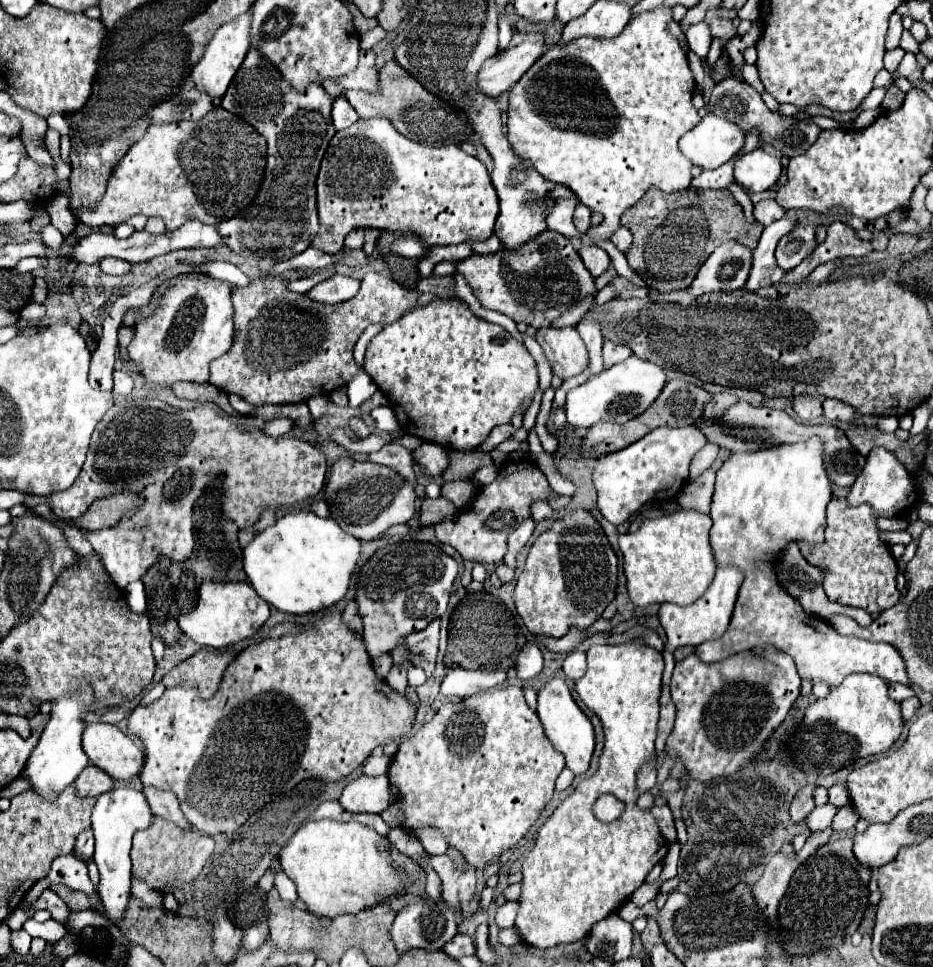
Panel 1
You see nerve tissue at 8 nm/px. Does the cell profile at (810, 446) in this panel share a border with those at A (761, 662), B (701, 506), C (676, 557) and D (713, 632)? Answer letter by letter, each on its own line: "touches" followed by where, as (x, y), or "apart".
A: touches (754, 651)
B: touches (714, 482)
C: touches (710, 542)
D: touches (734, 604)

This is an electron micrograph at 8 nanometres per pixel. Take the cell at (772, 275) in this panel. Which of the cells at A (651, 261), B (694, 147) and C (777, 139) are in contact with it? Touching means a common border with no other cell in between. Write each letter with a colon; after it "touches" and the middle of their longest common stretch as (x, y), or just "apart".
A: touches (759, 238)
B: apart
C: apart

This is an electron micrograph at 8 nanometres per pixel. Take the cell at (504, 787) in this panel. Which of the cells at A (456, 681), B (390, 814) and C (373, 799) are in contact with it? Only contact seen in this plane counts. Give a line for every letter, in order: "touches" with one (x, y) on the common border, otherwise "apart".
A: touches (471, 695)
B: touches (402, 811)
C: touches (389, 787)

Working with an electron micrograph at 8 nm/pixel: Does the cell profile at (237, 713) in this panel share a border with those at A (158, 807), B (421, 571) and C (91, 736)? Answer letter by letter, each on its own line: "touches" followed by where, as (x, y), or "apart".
A: touches (177, 800)
B: touches (365, 645)
C: touches (143, 761)

